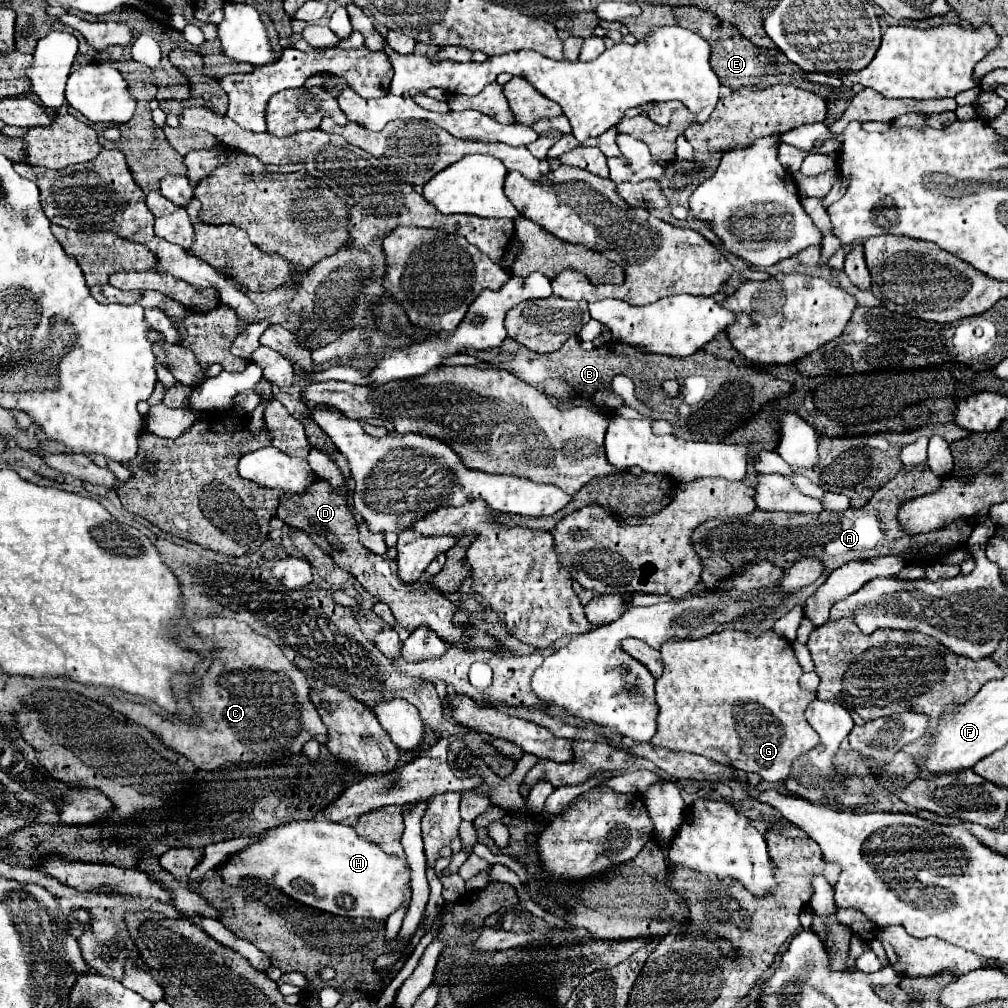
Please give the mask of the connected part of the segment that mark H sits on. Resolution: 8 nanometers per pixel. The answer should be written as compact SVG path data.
M293 821L273 831L267 831L263 839L255 845L249 845L235 853L227 865L223 865L223 879L233 883L243 883L243 877L257 877L265 879L265 883L273 883L273 887L285 891L289 897L315 907L319 911L327 911L341 917L363 917L375 921L387 921L387 917L399 909L409 909L411 893L409 893L409 879L411 869L403 859L397 855L385 853L377 843L359 837L353 827L345 823L333 821Z

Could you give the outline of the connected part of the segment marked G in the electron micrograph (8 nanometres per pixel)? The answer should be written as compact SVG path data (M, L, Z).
M723 629L705 639L669 641L661 647L661 657L665 671L655 685L659 705L659 727L651 739L655 747L675 753L697 753L717 763L733 765L745 773L759 773L765 781L783 781L793 763L819 745L817 731L803 715L807 705L817 699L817 693L799 685L803 669L793 655L791 643L773 631L755 637L741 629Z

